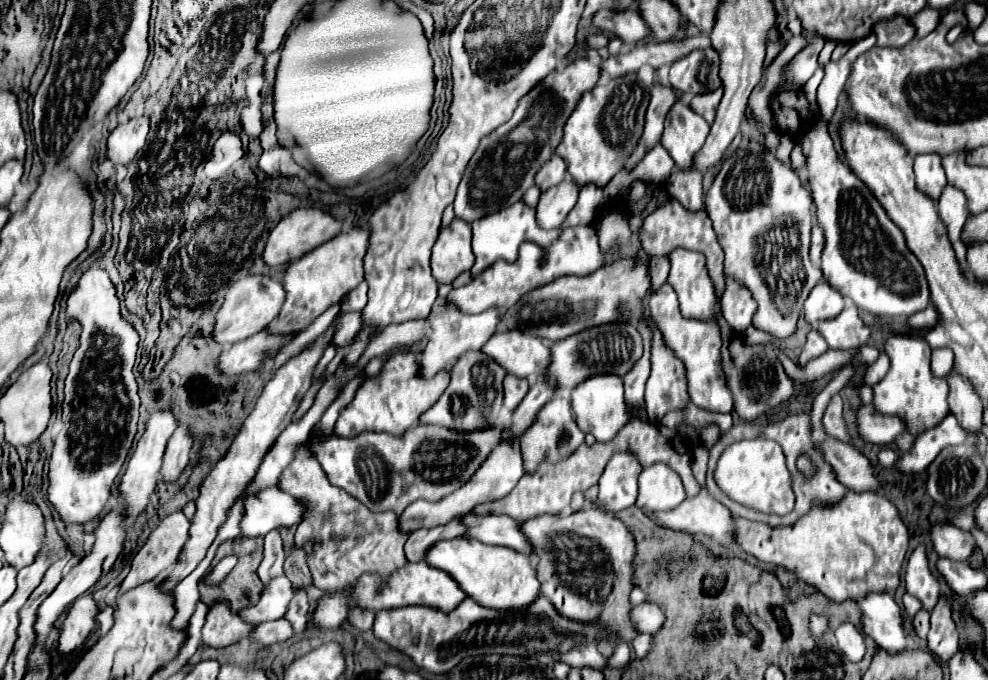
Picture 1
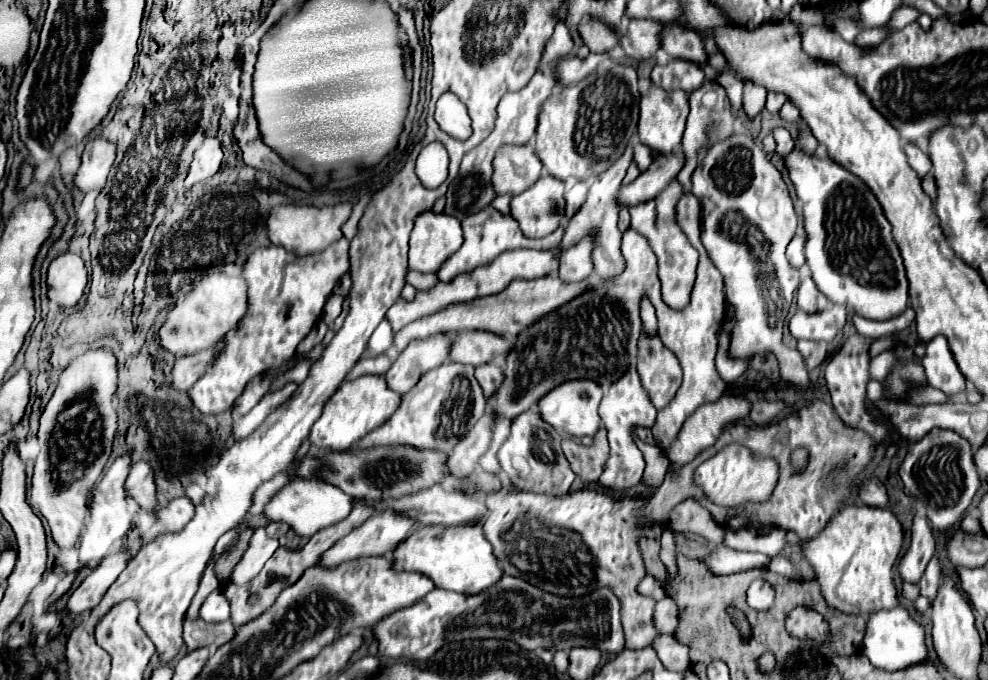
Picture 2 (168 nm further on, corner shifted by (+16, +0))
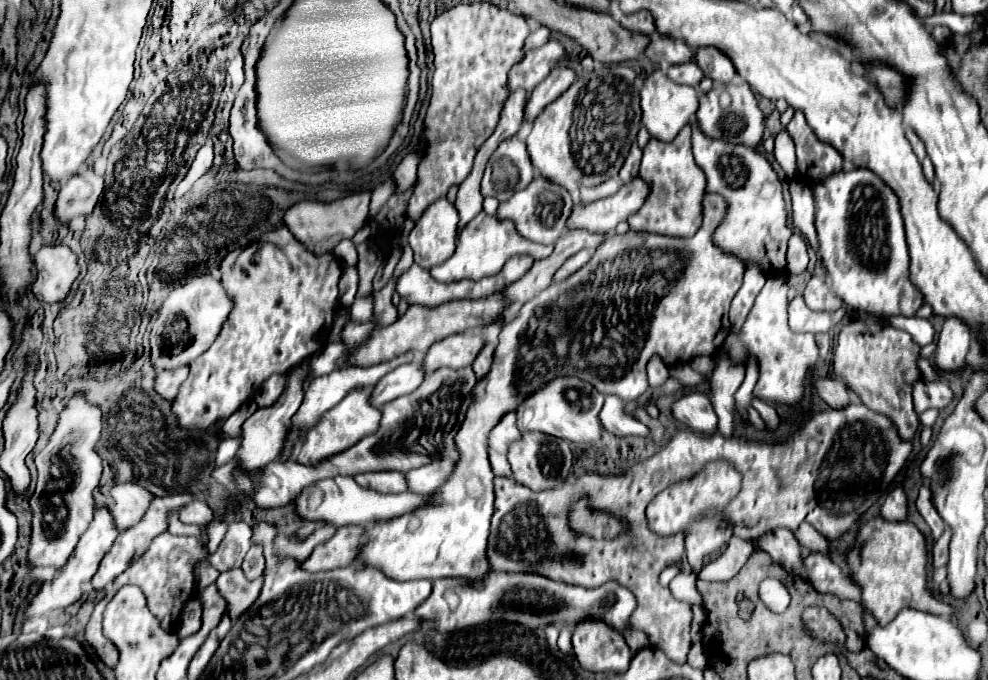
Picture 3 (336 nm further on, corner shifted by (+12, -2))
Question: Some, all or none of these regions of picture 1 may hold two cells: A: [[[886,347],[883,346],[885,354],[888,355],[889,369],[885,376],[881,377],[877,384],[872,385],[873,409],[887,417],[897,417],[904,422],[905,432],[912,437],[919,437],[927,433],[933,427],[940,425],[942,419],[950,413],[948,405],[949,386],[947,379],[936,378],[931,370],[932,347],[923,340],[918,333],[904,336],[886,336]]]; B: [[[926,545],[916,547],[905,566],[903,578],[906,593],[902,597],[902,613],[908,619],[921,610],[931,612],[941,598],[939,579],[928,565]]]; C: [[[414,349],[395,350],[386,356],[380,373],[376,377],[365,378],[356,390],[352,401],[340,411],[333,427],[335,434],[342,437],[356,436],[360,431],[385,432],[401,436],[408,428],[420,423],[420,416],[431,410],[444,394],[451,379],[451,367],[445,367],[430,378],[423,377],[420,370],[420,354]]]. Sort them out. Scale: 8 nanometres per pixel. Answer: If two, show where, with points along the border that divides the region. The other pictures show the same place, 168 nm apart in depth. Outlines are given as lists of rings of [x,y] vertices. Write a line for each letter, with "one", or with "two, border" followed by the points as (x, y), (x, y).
A: one
B: two, border (906, 593), (912, 595), (921, 604), (921, 609)
C: one

